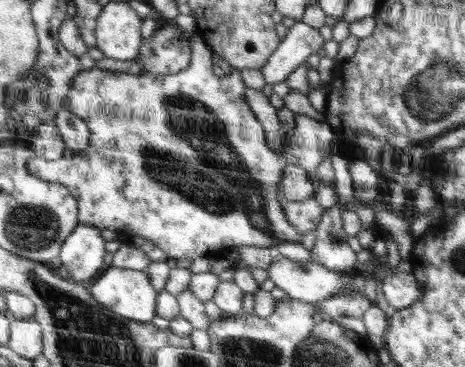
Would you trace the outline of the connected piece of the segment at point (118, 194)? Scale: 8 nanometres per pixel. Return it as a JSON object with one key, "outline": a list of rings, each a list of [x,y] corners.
{"outline":[[[196,36],[191,42],[189,66],[175,74],[164,74],[164,76],[161,76],[141,72],[140,75],[135,75],[98,68],[77,73],[73,77],[64,108],[85,121],[87,128],[90,130],[88,146],[75,153],[71,158],[63,158],[61,160],[45,160],[33,154],[28,162],[29,175],[35,175],[39,179],[45,179],[47,182],[59,182],[68,186],[79,203],[80,224],[116,230],[118,232],[124,231],[131,235],[146,238],[147,241],[152,241],[158,247],[161,247],[161,250],[167,253],[168,258],[172,259],[195,259],[208,255],[221,255],[227,249],[237,246],[254,245],[273,249],[275,248],[274,246],[279,246],[283,242],[300,242],[301,235],[287,220],[283,202],[279,196],[279,186],[284,176],[283,169],[289,165],[299,164],[309,174],[314,175],[324,158],[332,153],[330,147],[336,136],[333,132],[333,127],[326,122],[316,121],[308,116],[298,114],[295,116],[294,127],[290,135],[287,135],[287,132],[285,132],[284,151],[276,153],[266,141],[263,125],[257,120],[256,114],[253,114],[253,111],[249,108],[245,98],[246,86],[245,83],[242,83],[240,70],[237,67],[233,67],[233,72],[223,78],[215,75],[213,73],[212,54],[212,48]]]}

